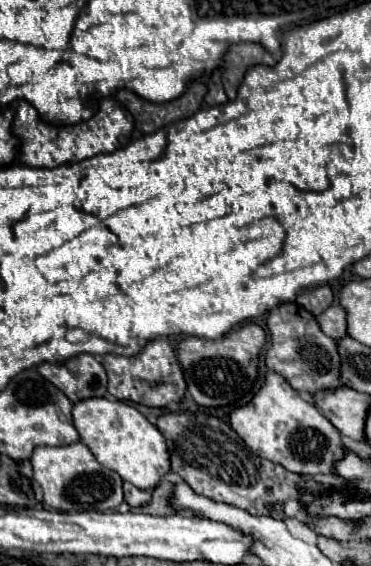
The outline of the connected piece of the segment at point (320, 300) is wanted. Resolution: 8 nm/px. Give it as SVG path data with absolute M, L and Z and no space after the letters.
M321 285L317 289L309 289L301 295L297 295L297 303L305 309L309 309L315 317L321 315L331 303L333 303L333 291L329 285Z

